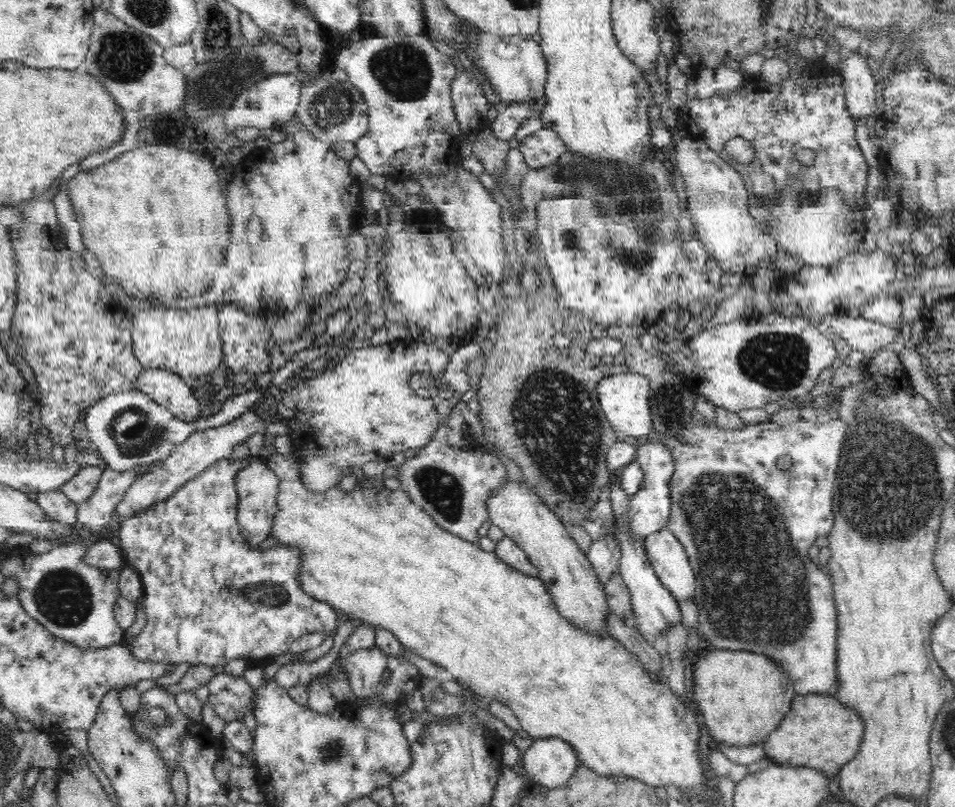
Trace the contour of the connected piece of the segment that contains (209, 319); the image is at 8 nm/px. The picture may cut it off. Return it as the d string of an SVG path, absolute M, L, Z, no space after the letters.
M203 304L194 310L168 310L168 312L142 312L136 322L132 318L131 341L133 355L145 370L167 370L189 385L194 380L214 374L223 364L223 350L219 335L218 312L214 305Z

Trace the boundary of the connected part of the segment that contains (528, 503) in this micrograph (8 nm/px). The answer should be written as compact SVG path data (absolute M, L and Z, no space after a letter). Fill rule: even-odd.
M506 477L499 487L488 493L485 506L486 511L488 511L489 523L500 528L504 531L505 537L516 542L516 545L528 555L531 563L538 568L538 577L544 582L548 591L552 593L554 603L560 609L560 613L566 619L572 619L574 625L580 625L580 627L584 627L588 631L607 633L603 630L603 624L606 613L610 610L606 602L605 591L600 589L598 579L594 575L594 568L591 567L588 557L583 554L574 540L570 538L570 534L564 529L562 522L543 503L541 496L538 496L527 483L508 480Z

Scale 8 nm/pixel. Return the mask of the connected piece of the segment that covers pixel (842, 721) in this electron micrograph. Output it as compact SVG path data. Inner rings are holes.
M824 693L798 696L792 704L790 714L784 718L780 728L770 734L763 743L768 761L783 766L792 765L820 769L830 778L852 760L860 750L864 736L864 722L856 709L842 704L835 695Z

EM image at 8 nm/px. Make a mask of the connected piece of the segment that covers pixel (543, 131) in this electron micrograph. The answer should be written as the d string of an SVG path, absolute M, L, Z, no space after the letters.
M542 127L518 143L526 165L531 170L542 171L554 167L567 152L560 137L549 128Z

